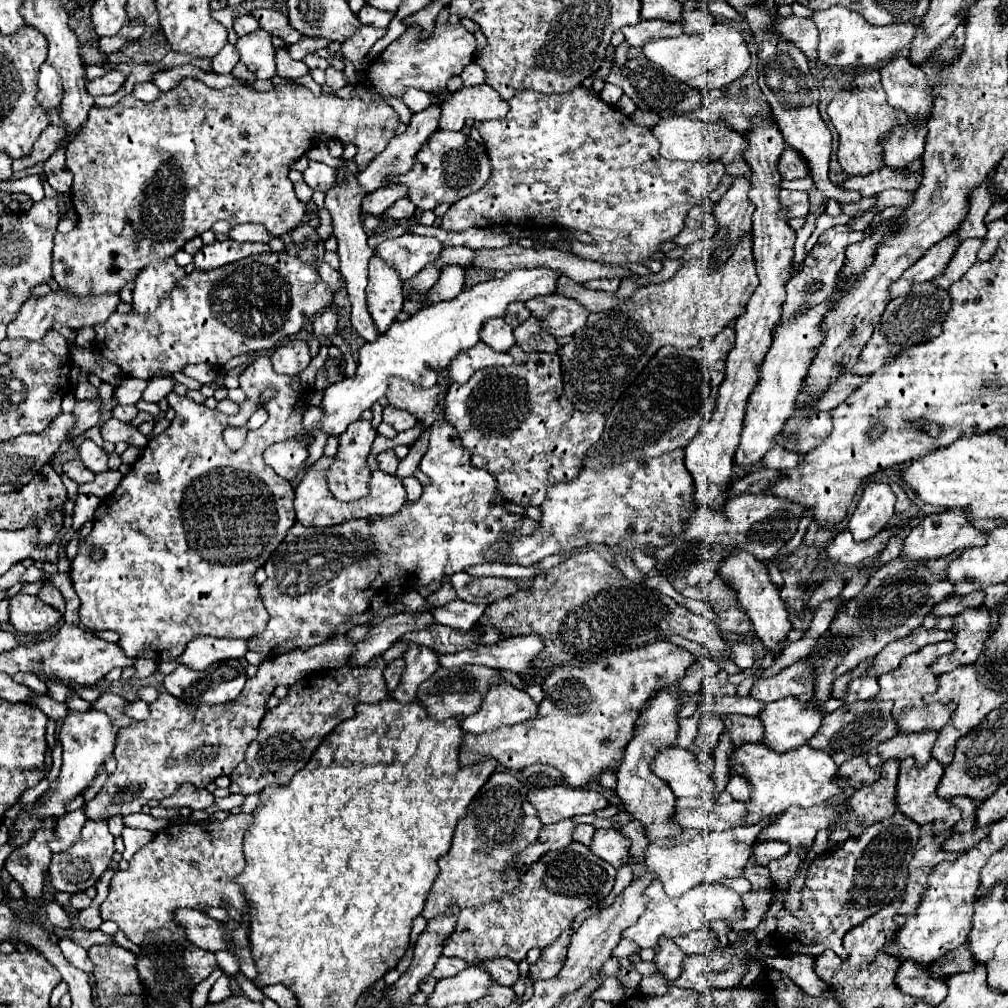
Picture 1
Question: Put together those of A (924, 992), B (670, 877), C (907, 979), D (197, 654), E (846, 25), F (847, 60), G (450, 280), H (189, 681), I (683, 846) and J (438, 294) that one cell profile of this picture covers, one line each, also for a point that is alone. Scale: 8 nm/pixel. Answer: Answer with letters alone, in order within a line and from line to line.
A C
B I
D
E F
G J
H

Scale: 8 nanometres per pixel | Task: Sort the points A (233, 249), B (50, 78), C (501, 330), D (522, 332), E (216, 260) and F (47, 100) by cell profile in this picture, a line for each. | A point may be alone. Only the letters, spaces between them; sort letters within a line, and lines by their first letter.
A E
B F
C
D

